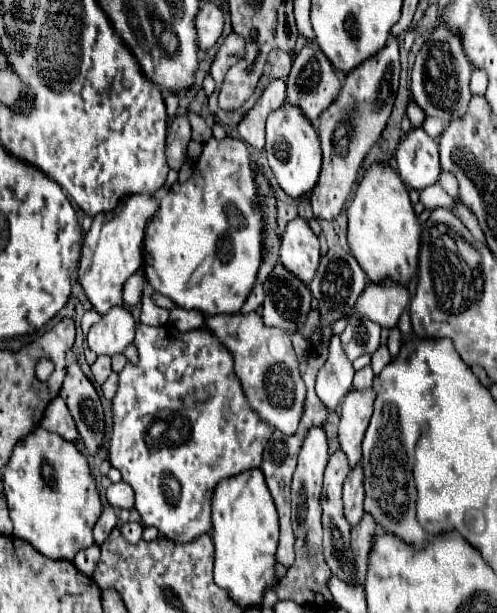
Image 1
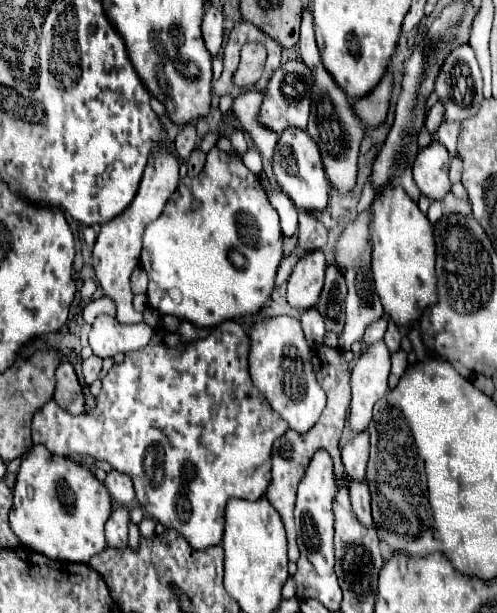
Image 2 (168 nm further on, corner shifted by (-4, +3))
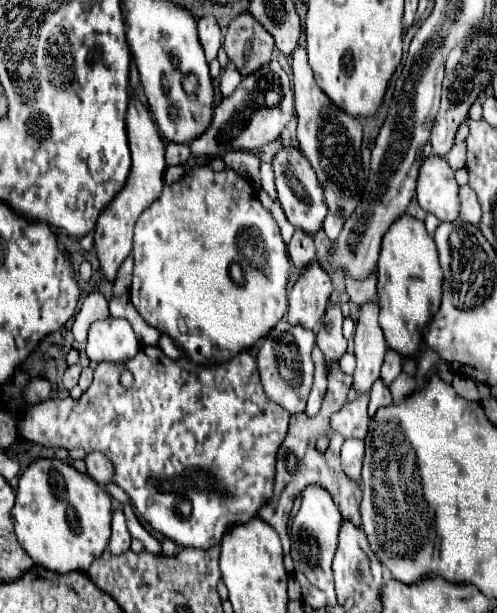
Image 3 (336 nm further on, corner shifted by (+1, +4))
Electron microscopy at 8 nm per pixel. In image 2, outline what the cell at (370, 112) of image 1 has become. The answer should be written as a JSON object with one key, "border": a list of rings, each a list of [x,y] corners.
{"border":[[[385,74],[383,80],[377,84],[377,88],[357,100],[351,100],[353,110],[357,118],[363,122],[363,126],[379,126],[387,116],[389,106],[389,94],[393,90],[393,74]]]}

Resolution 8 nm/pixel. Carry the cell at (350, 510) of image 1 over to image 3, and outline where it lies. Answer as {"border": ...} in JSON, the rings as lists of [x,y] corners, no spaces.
{"border":[[[368,393],[346,403],[336,415],[330,417],[330,427],[344,439],[364,439],[368,431]]]}

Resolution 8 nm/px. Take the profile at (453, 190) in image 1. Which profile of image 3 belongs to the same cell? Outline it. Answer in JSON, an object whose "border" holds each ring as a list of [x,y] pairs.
{"border":[[[456,143],[448,153],[446,153],[446,161],[448,165],[458,171],[466,167],[466,145],[464,143]]]}

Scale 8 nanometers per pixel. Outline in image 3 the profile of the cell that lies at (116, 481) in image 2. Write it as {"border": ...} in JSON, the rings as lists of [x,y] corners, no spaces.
{"border":[[[88,453],[86,467],[88,467],[88,475],[100,487],[106,487],[108,483],[114,483],[114,465],[106,457],[102,457],[102,453]]]}

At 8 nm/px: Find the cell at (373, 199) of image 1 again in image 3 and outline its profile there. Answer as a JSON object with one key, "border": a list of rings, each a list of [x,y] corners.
{"border":[[[408,213],[400,215],[382,237],[382,249],[378,259],[378,305],[380,305],[380,327],[384,331],[386,343],[390,349],[398,351],[400,355],[414,357],[422,343],[422,329],[434,317],[440,305],[442,295],[442,269],[438,265],[438,251],[434,239],[428,235],[422,221],[408,217]]]}

